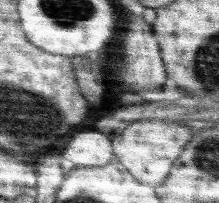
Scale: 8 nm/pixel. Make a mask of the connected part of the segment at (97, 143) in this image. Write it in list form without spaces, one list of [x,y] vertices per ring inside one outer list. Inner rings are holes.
[[[97,129],[77,132],[77,134],[71,136],[69,144],[61,144],[61,146],[67,146],[65,152],[63,152],[63,156],[71,160],[75,167],[83,166],[83,164],[85,166],[105,166],[115,157],[112,149],[112,139],[106,134],[100,133]]]

